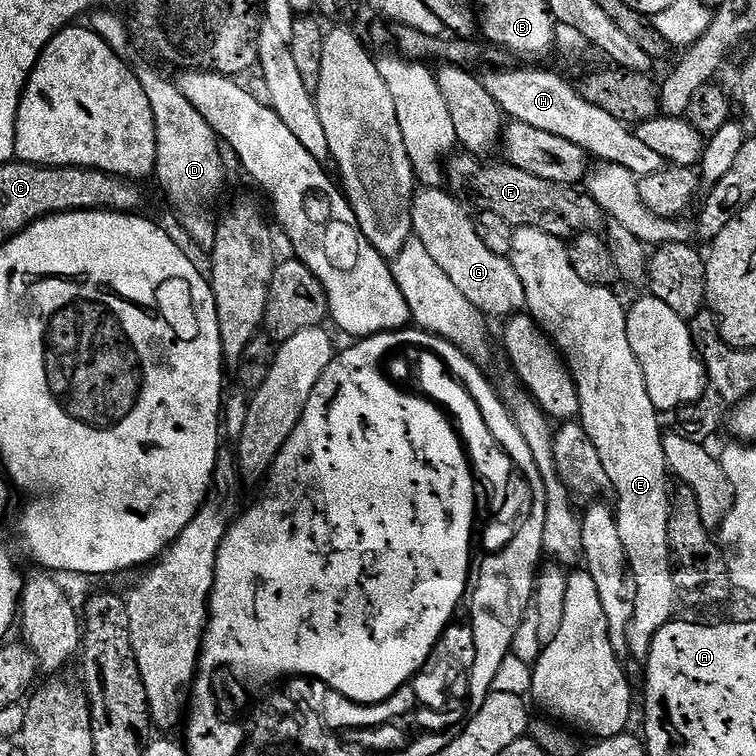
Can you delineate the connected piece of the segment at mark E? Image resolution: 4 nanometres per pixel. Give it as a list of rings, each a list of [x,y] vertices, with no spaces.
[[[517,228],[510,259],[514,270],[518,270],[518,278],[522,278],[527,311],[552,339],[552,343],[560,349],[564,363],[572,371],[580,399],[579,419],[590,442],[594,442],[598,450],[598,458],[602,458],[602,466],[608,475],[611,491],[616,491],[614,508],[618,532],[622,534],[622,546],[626,546],[628,567],[632,569],[632,577],[638,586],[634,618],[630,618],[630,628],[626,634],[628,656],[644,662],[647,661],[658,630],[672,623],[672,607],[676,604],[676,596],[678,597],[678,589],[672,577],[672,557],[668,554],[668,527],[674,496],[671,491],[668,493],[670,471],[666,454],[663,453],[661,417],[654,402],[650,402],[650,394],[646,394],[646,378],[642,378],[642,366],[638,366],[634,350],[630,350],[626,304],[612,293],[614,291],[611,287],[582,282],[571,265],[568,247],[559,236],[551,236],[533,228]]]

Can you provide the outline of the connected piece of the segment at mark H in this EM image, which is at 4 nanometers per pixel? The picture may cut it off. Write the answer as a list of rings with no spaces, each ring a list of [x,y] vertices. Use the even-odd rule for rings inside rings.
[[[511,68],[491,69],[492,72],[484,74],[482,78],[486,90],[509,119],[557,135],[558,138],[566,138],[566,141],[581,147],[589,157],[597,156],[597,161],[622,166],[638,178],[665,167],[665,160],[656,151],[650,150],[650,146],[644,145],[629,125],[586,102],[573,81],[571,84],[558,73],[543,72],[540,68]]]

